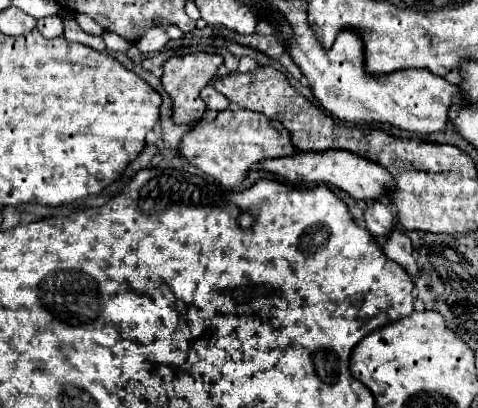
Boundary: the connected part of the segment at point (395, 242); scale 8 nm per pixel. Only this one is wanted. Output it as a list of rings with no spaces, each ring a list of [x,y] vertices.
[[[392,228],[386,242],[382,244],[382,248],[384,248],[384,254],[390,260],[398,262],[408,274],[412,274],[412,276],[418,274],[418,266],[416,266],[416,260],[412,256],[412,244],[404,232],[400,232],[398,228]]]

